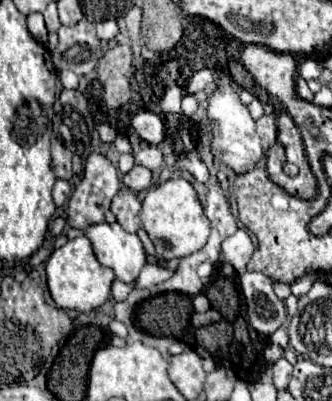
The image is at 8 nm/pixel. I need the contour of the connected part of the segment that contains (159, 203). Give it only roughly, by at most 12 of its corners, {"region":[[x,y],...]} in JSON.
{"region":[[185,178],[151,188],[139,214],[159,256],[205,246],[211,224]]}

